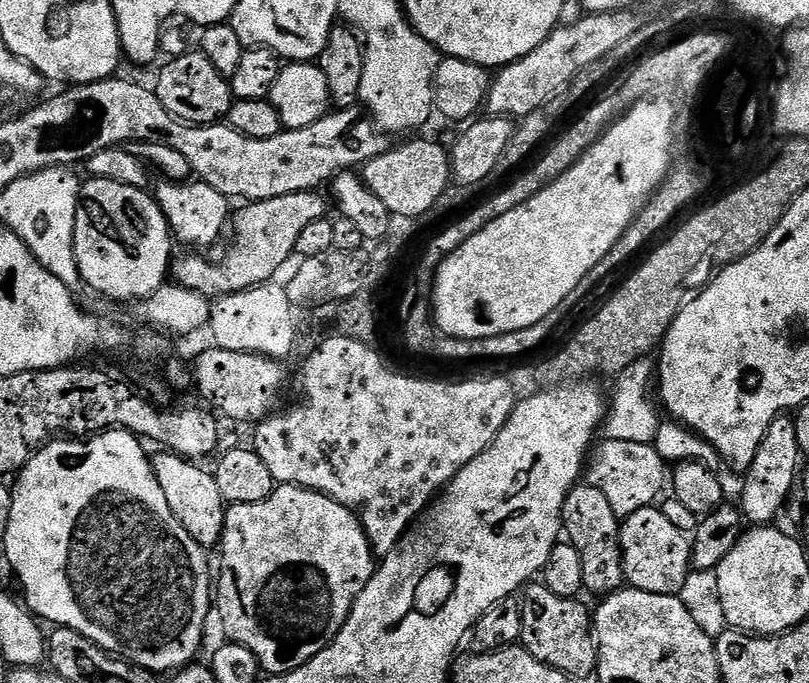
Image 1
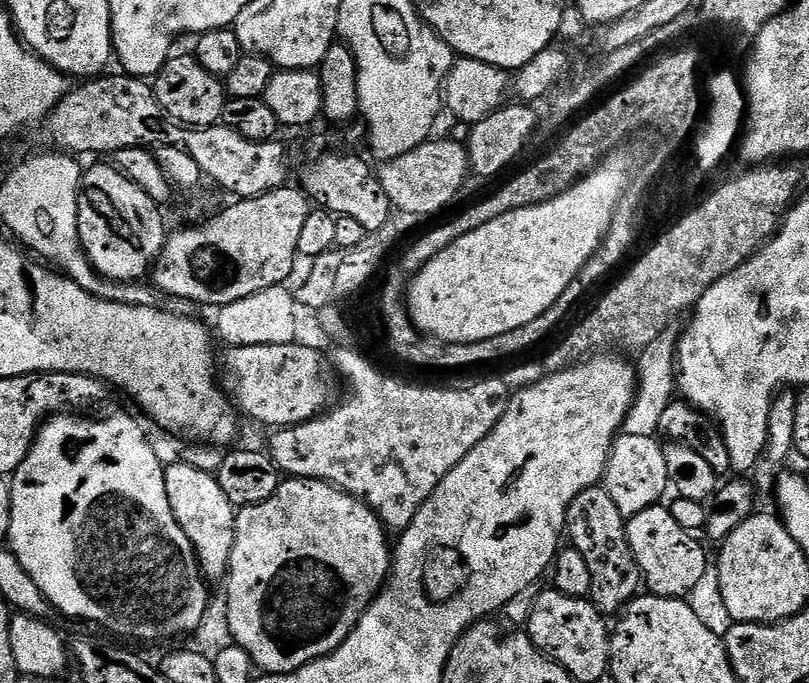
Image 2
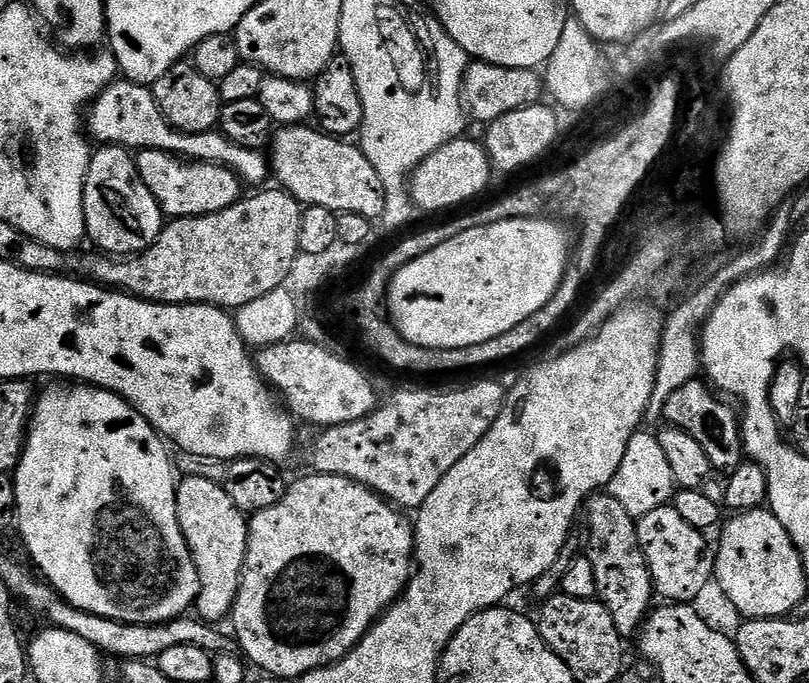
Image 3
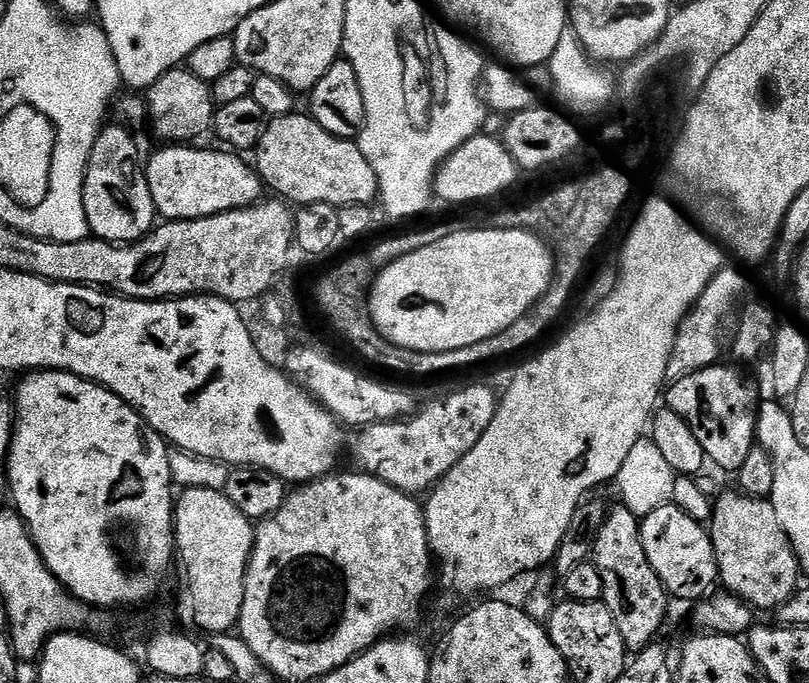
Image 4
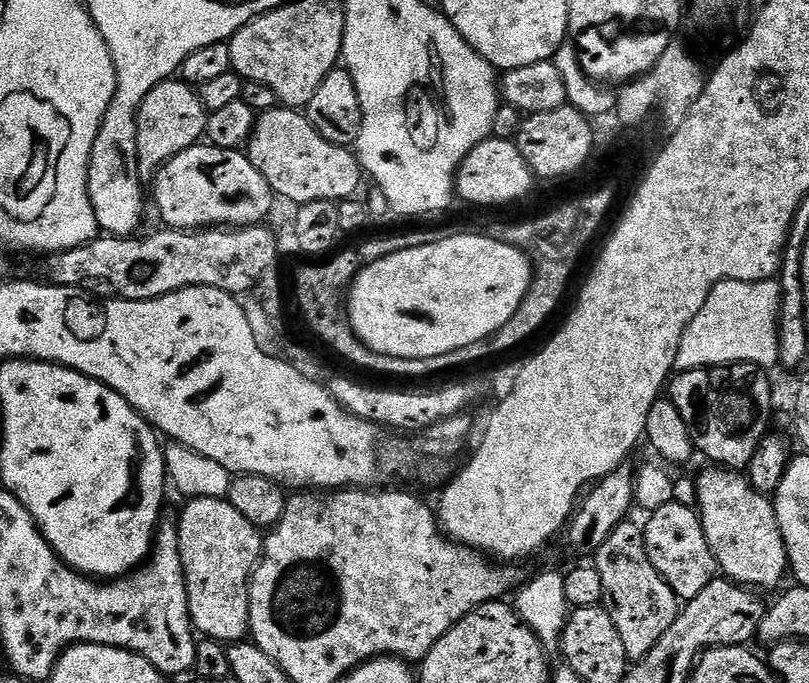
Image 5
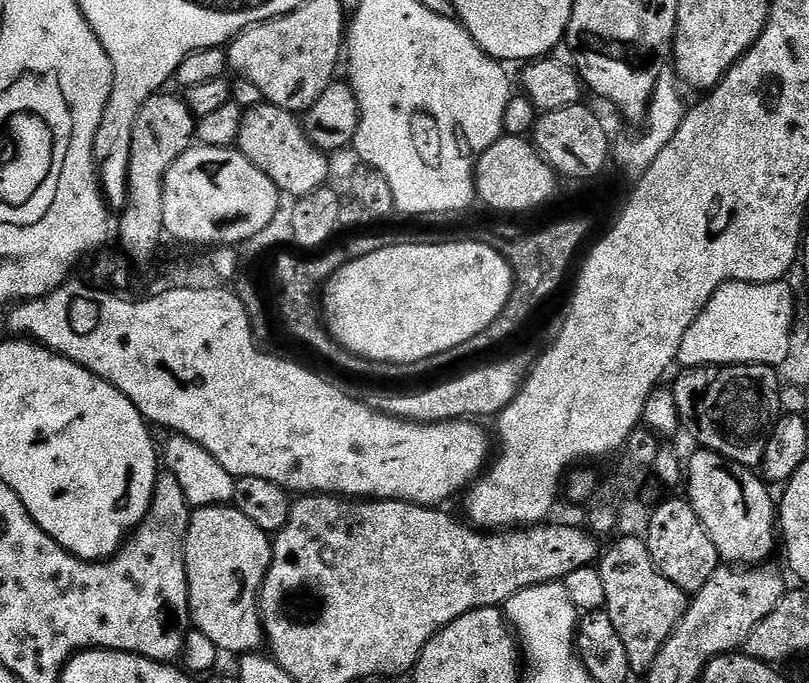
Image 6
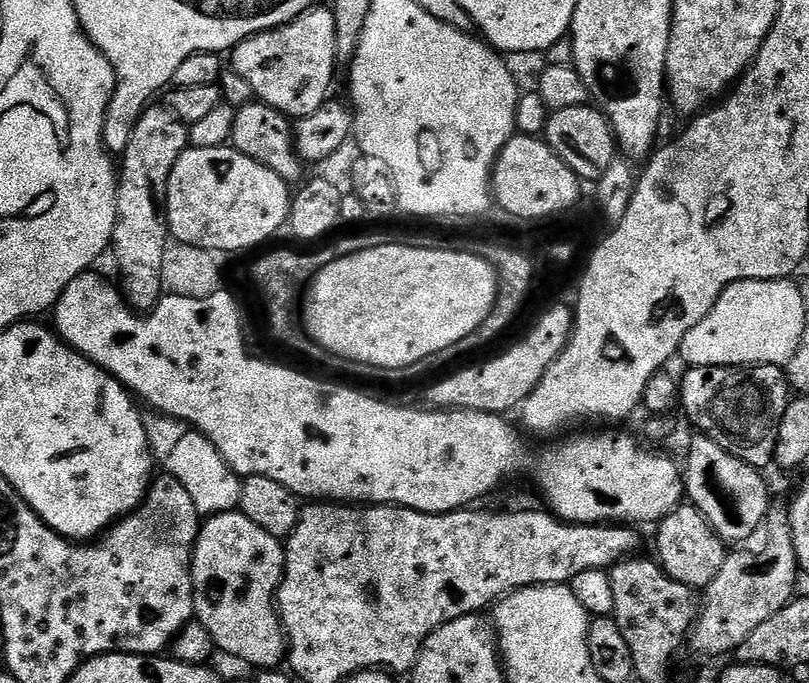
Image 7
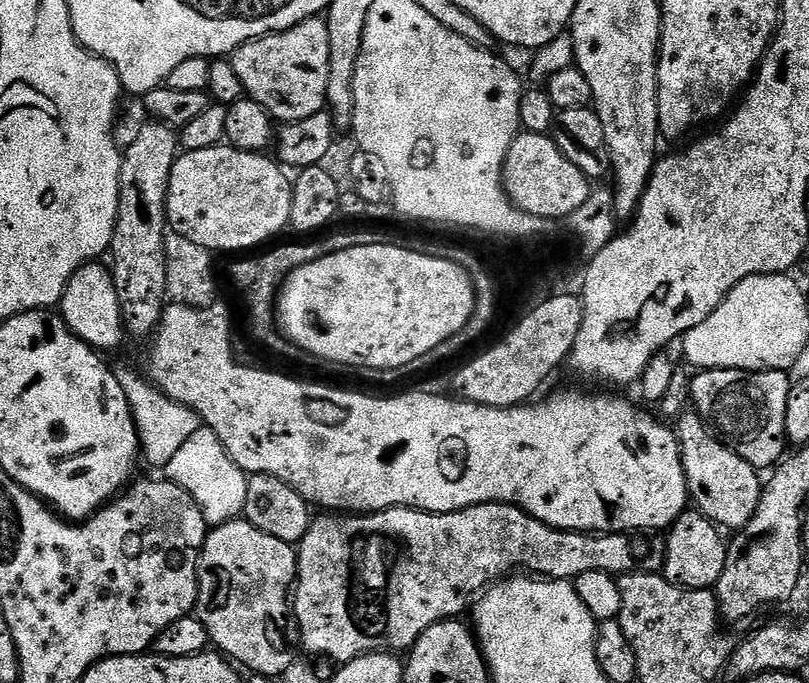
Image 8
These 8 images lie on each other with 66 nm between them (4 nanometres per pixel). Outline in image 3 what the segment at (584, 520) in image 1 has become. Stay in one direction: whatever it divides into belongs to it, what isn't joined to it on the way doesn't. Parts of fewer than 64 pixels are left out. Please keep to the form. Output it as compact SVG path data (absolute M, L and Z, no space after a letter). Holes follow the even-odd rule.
M608 490L592 493L586 501L586 512L587 508L586 555L590 566L594 568L596 596L606 606L606 610L610 610L610 618L614 618L614 626L618 626L621 637L628 638L632 627L634 632L645 613L653 607L652 600L654 601L652 575L636 538L637 521Z

